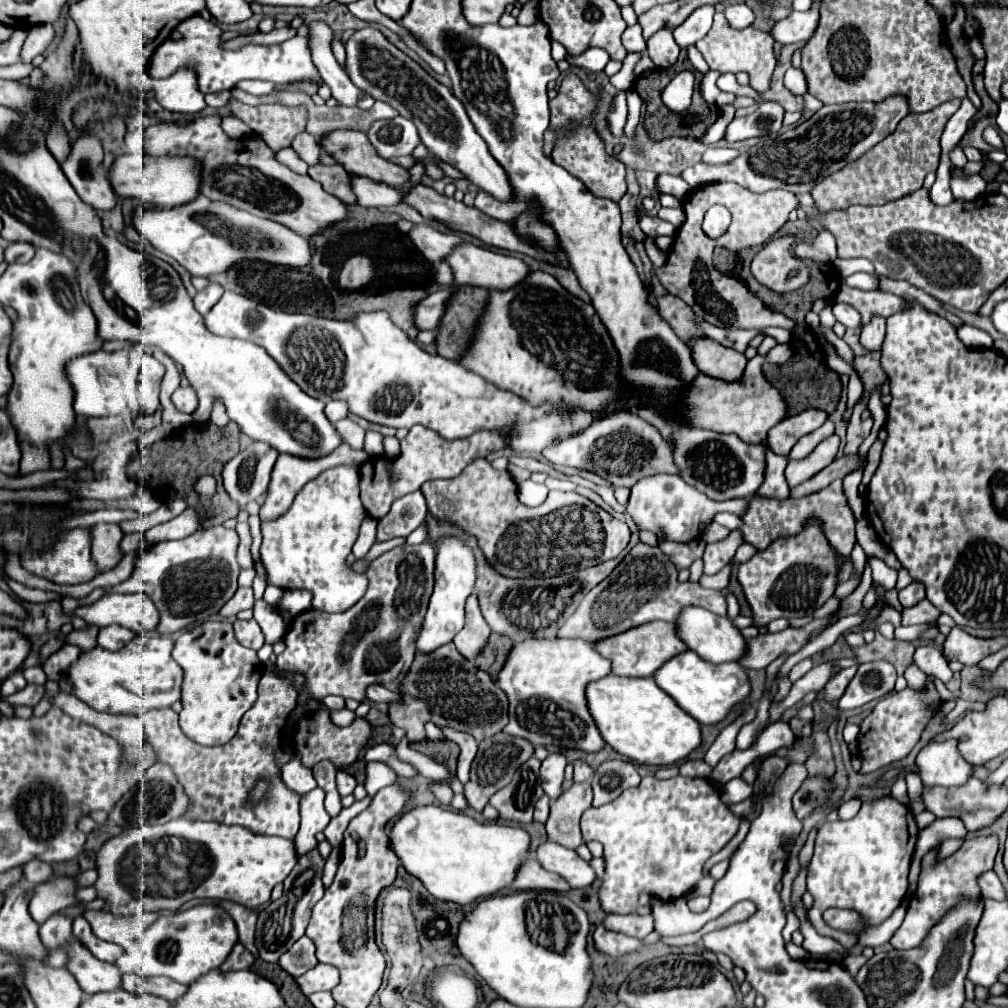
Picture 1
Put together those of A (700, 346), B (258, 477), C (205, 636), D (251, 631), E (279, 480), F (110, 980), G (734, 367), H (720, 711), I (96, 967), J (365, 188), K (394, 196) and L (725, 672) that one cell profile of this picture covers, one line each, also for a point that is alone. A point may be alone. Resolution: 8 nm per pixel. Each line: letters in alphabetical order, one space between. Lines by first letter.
A G
B
C
D
E
F I
H L
J K

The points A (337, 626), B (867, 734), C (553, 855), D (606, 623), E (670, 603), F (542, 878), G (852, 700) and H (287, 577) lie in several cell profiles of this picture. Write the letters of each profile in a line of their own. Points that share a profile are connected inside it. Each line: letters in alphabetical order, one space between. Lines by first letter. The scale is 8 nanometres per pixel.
A
B
C
D E
F
G
H

